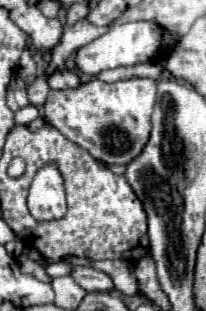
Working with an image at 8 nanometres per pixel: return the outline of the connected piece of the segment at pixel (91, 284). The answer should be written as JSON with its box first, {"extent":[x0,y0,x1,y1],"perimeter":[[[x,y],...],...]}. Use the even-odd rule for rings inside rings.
{"extent":[71,267,113,291],"perimeter":[[[75,267],[71,271],[71,277],[85,291],[113,291],[113,281],[109,279],[109,275],[95,271],[91,267]]]}

